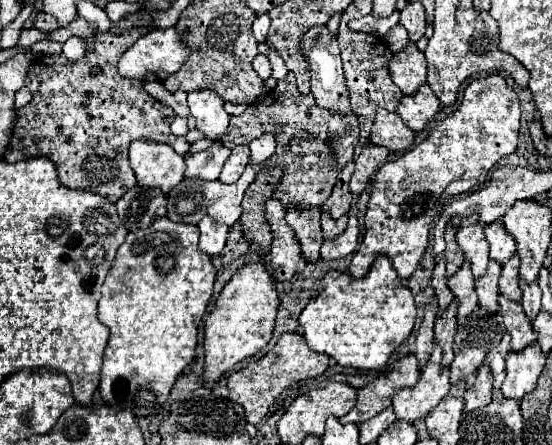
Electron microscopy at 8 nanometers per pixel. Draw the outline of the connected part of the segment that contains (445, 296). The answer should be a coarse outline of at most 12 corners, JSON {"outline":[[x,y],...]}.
{"outline":[[445,258],[433,270],[435,294],[439,298],[439,312],[453,300],[445,276]]}

